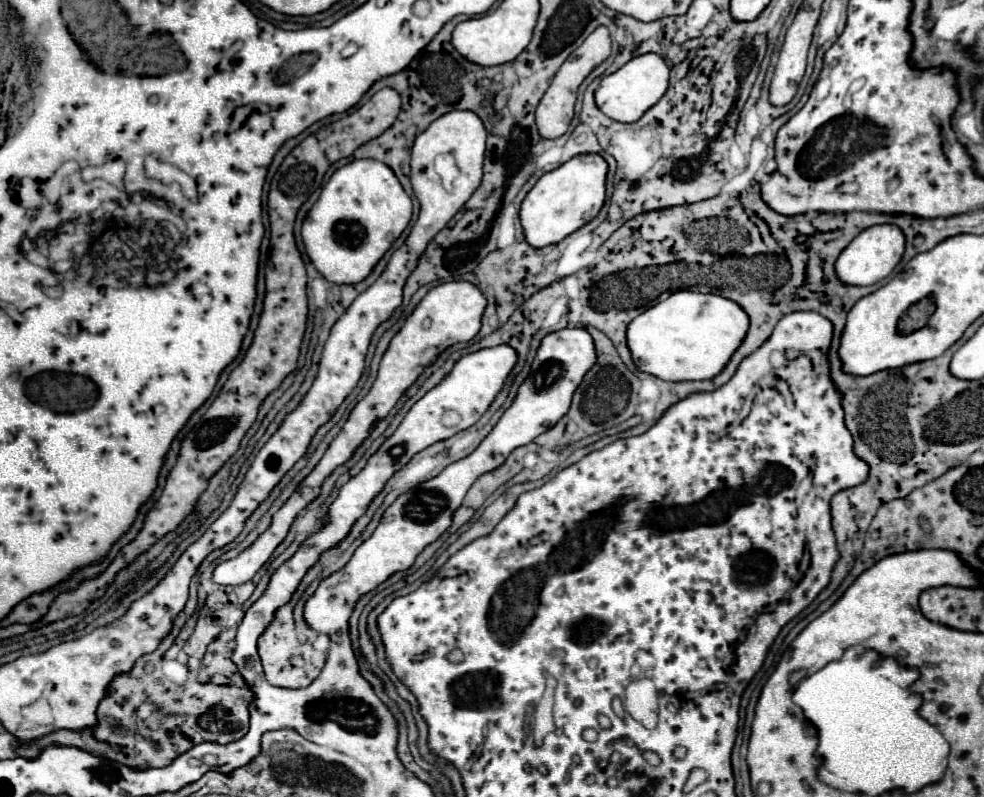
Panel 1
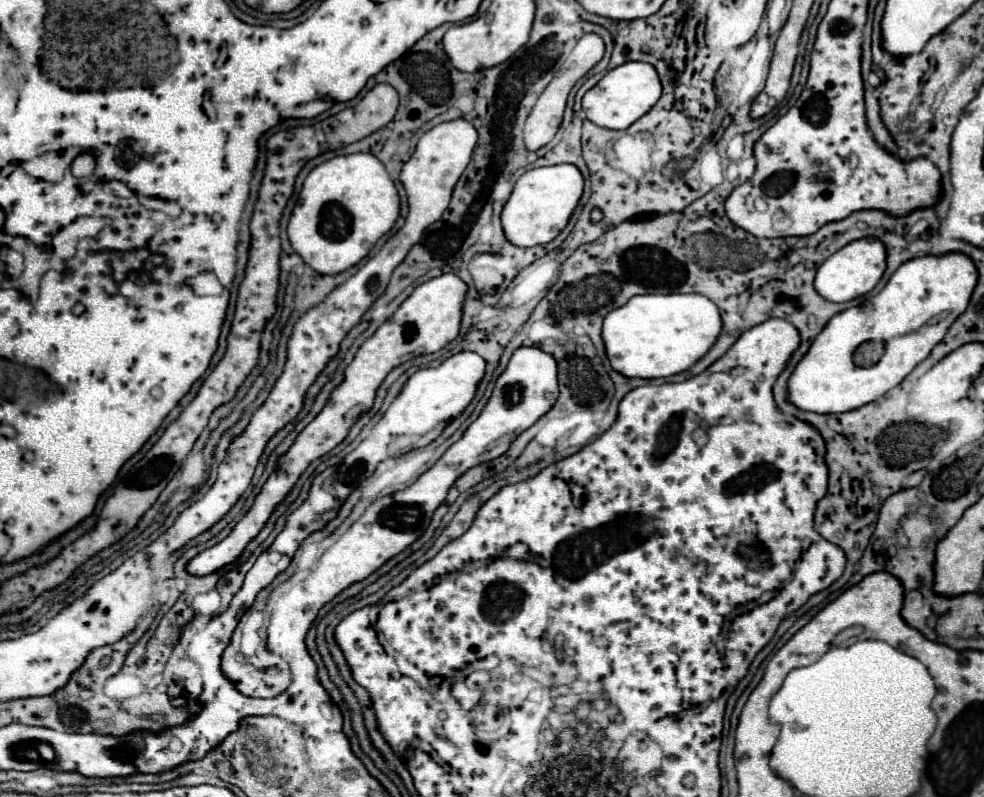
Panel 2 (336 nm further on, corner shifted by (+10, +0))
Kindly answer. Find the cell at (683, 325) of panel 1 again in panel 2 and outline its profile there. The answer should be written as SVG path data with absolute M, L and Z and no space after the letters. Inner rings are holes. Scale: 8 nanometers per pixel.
M645 294L609 312L603 340L611 366L629 378L667 378L689 370L721 334L719 308L703 294Z

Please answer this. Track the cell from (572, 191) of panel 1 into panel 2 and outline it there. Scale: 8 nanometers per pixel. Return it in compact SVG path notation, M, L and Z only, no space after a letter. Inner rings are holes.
M555 164L527 170L515 184L511 198L503 206L501 224L505 236L515 246L539 246L551 242L569 222L583 194L583 176L573 164Z

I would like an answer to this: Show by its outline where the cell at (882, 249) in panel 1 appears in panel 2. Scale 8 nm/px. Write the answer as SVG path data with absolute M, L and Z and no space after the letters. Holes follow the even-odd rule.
M859 238L829 256L817 270L815 290L831 302L849 302L875 288L885 272L885 246L877 238Z

